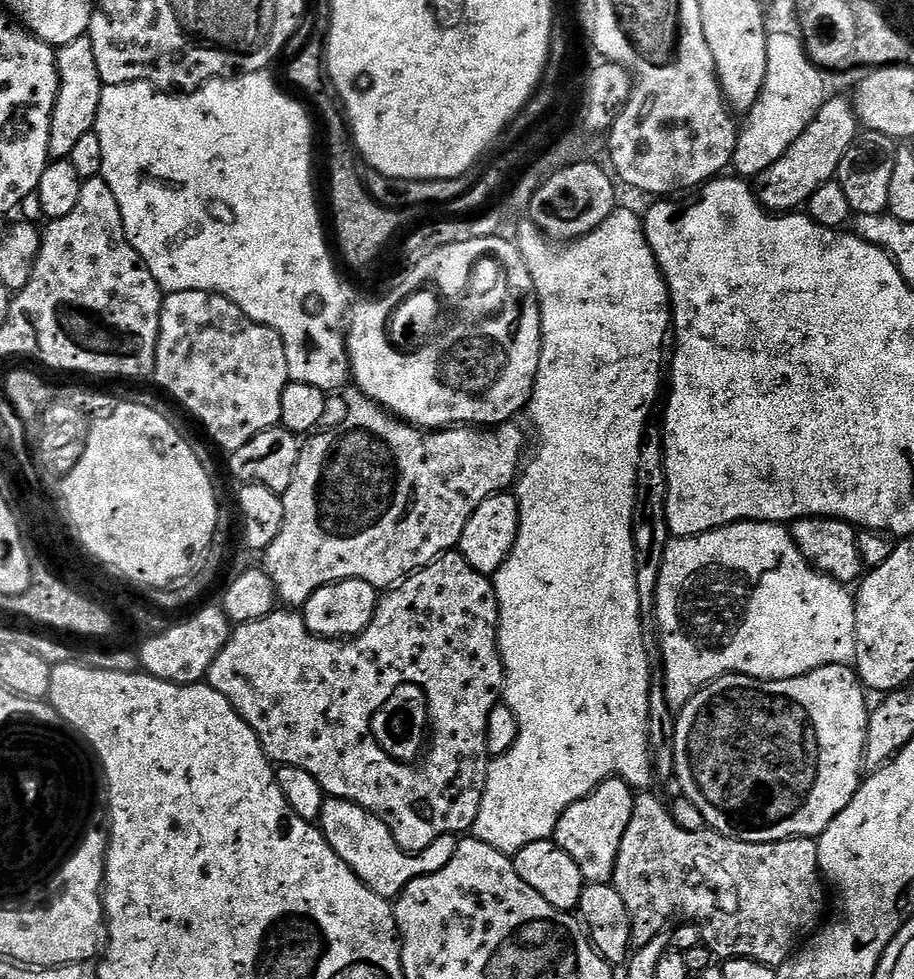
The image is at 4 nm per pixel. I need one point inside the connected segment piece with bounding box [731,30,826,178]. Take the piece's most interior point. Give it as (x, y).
(793, 93)

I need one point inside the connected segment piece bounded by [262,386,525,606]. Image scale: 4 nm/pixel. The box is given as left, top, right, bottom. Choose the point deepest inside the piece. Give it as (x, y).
(376, 499)

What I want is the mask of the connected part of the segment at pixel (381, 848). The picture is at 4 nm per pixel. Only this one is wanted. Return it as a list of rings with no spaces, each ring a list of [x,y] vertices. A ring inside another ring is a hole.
[[[335,798],[325,799],[324,809],[318,821],[328,844],[350,866],[352,873],[379,896],[395,898],[410,882],[419,876],[429,876],[446,862],[454,859],[454,850],[458,840],[455,835],[438,838],[426,850],[421,852],[404,852],[398,842],[390,834],[390,830],[374,814],[370,814],[362,806],[352,804],[349,800]]]

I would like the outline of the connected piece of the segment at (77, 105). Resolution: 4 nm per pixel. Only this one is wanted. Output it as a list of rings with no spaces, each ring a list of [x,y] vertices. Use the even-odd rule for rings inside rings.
[[[87,34],[74,38],[74,42],[59,45],[56,54],[56,69],[60,71],[60,89],[56,95],[54,114],[50,122],[50,150],[52,160],[71,157],[75,144],[96,127],[98,102],[102,98],[104,84],[98,74],[98,62],[94,62],[94,46]]]

